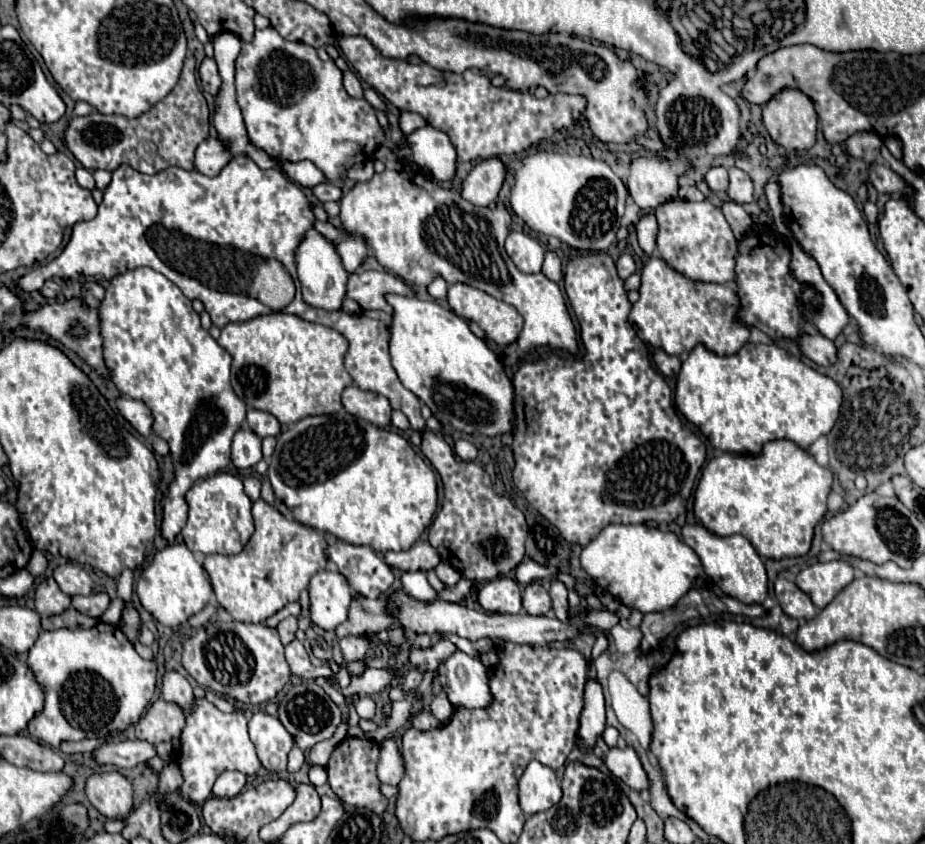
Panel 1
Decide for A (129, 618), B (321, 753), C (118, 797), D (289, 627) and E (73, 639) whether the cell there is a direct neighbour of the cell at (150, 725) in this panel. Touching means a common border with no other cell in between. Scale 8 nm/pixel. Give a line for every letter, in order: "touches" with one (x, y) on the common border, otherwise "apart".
A: apart
B: apart
C: apart
D: apart
E: touches (145, 709)

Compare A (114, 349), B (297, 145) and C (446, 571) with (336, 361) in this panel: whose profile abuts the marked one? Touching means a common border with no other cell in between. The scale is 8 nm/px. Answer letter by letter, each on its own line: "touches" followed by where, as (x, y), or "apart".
A: touches (230, 374)
B: apart
C: apart

